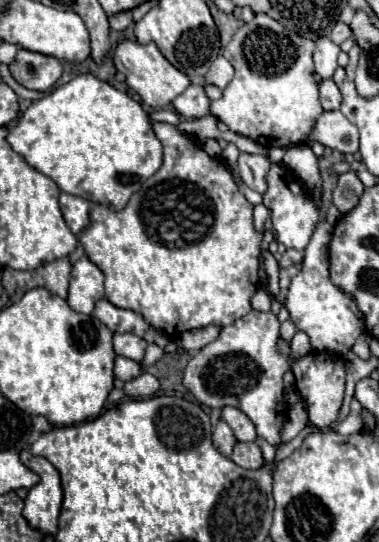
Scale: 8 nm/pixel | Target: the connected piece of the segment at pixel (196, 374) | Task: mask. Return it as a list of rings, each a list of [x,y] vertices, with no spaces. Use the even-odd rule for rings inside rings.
[[[250,310],[246,316],[230,326],[224,326],[218,340],[204,346],[194,358],[190,358],[182,384],[194,394],[194,398],[208,408],[234,406],[242,410],[256,426],[258,438],[272,446],[280,444],[284,420],[286,420],[286,400],[282,378],[290,366],[290,358],[300,358],[312,352],[310,338],[297,330],[291,340],[289,356],[276,352],[276,340],[280,332],[280,320],[272,312]]]

